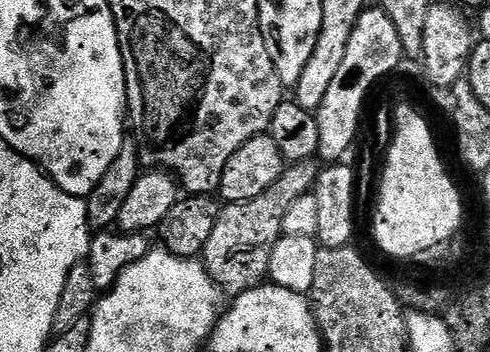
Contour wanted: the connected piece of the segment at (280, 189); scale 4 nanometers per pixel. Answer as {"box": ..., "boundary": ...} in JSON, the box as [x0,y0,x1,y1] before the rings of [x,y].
{"box":[200,158,319,296],"boundary":[[[317,158],[291,163],[275,183],[260,193],[260,197],[252,197],[252,201],[226,203],[219,210],[216,229],[212,229],[208,236],[208,245],[204,245],[200,262],[214,278],[214,284],[227,296],[242,295],[248,289],[262,286],[270,274],[272,249],[276,249],[276,241],[283,236],[284,213],[288,213],[288,205],[292,205],[296,197],[313,192],[319,170]]]}

